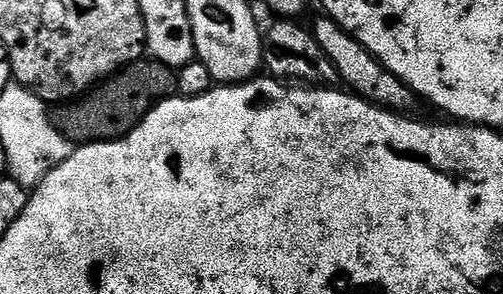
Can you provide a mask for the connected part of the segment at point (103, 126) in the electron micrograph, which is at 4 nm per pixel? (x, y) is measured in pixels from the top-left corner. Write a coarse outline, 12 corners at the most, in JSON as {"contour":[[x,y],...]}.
{"contour":[[131,60],[60,118],[78,140],[130,133],[176,90],[175,67]]}

